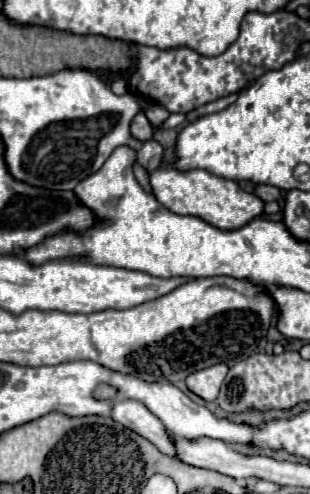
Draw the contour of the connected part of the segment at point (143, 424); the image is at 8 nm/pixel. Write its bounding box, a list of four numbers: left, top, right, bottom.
[112,399,176,457]

